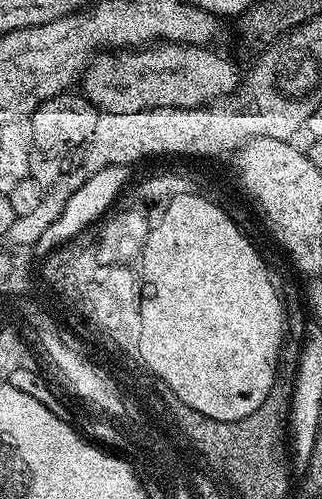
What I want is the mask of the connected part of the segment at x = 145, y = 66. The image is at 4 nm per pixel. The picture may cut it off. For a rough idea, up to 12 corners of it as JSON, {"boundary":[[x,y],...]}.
{"boundary":[[188,43],[108,49],[81,91],[103,113],[205,107],[241,71]]}

